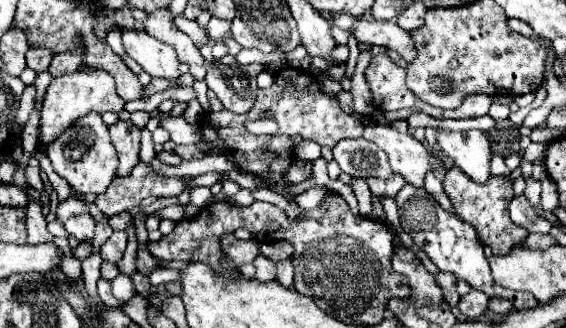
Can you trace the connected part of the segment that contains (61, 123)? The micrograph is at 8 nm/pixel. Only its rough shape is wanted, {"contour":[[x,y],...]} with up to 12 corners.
{"contour":[[80,67],[44,95],[40,139],[48,145],[88,111],[120,113],[108,71]]}

